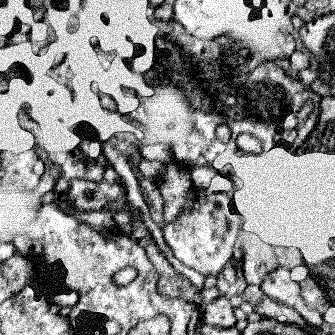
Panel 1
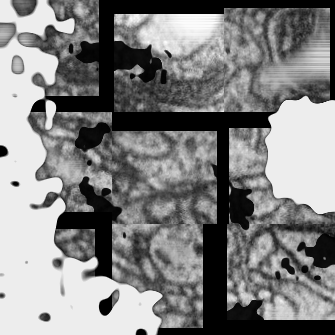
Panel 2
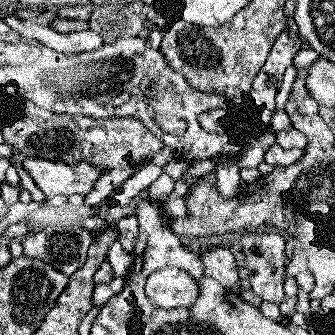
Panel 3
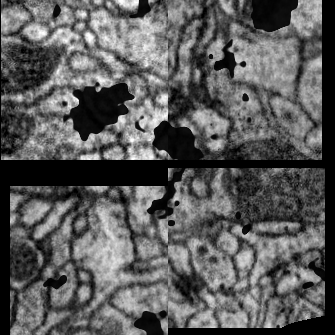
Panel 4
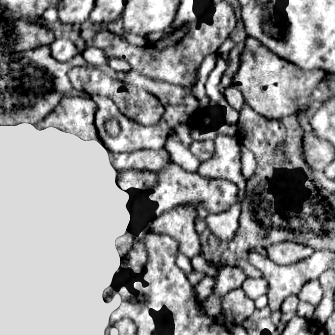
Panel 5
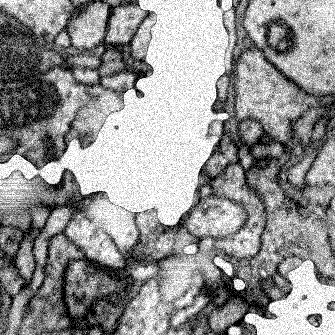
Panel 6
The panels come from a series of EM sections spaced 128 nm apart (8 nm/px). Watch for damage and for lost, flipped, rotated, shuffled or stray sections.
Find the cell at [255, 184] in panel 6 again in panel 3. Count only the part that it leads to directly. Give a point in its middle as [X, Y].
[325, 196]

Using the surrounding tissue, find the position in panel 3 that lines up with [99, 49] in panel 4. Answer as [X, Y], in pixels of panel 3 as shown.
[162, 64]

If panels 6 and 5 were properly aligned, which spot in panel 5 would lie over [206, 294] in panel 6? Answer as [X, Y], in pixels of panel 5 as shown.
[197, 270]

